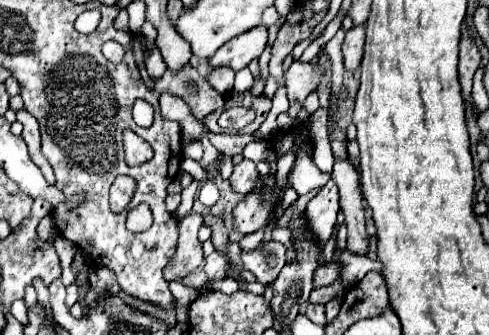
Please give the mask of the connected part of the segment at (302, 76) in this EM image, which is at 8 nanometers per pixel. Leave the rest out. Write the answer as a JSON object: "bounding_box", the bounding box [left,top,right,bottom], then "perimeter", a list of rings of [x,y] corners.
{"bounding_box":[284,61,322,125],"perimeter":[[[294,61],[290,69],[284,73],[284,85],[288,91],[288,99],[290,99],[288,115],[294,125],[300,123],[298,113],[304,105],[304,99],[318,87],[320,77],[322,77],[320,67],[312,67],[310,63],[298,63],[298,61]]]}

